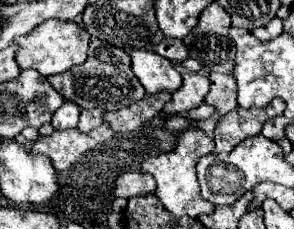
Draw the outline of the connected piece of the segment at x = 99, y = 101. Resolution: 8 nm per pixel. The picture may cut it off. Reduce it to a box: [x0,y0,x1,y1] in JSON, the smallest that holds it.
[48,38,144,110]

